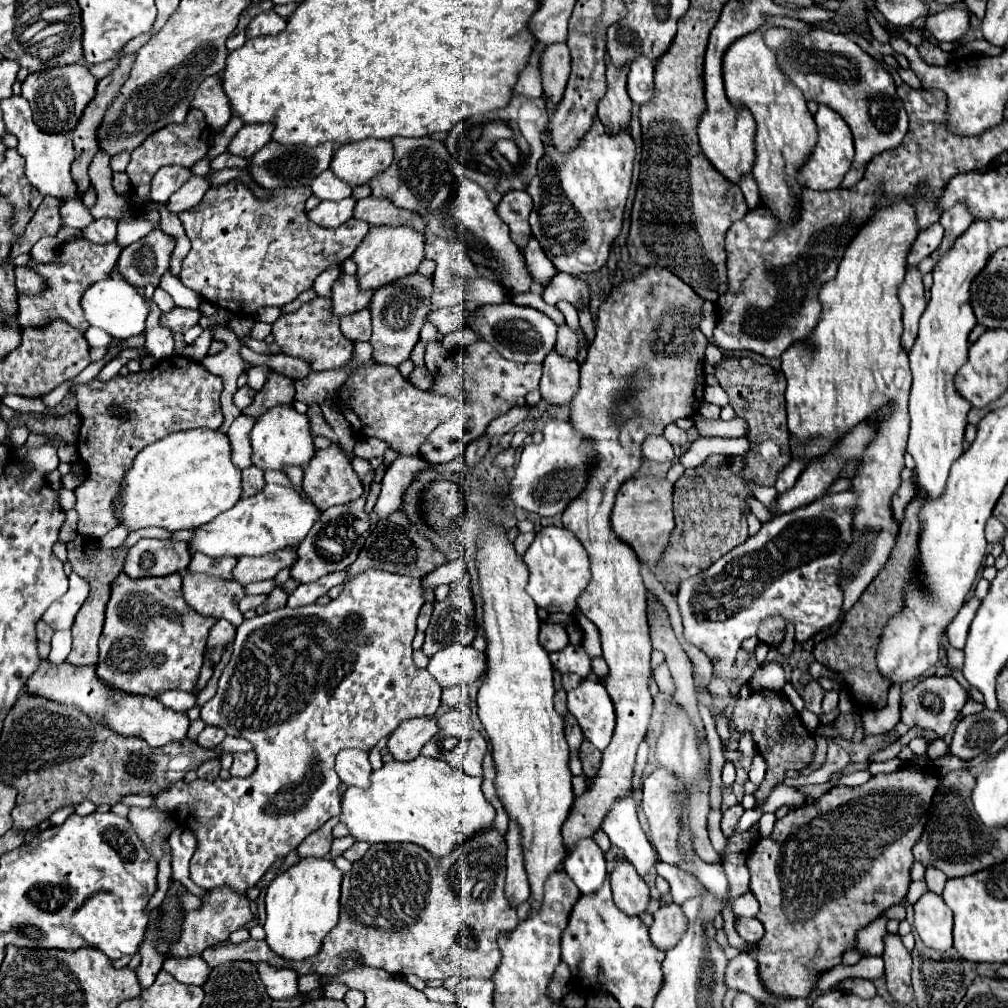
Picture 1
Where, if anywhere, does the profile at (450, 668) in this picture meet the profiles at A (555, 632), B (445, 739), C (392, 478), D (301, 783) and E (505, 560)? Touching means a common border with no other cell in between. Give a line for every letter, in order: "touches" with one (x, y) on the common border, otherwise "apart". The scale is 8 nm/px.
A: apart
B: apart
C: apart
D: touches (433, 677)
E: touches (485, 664)

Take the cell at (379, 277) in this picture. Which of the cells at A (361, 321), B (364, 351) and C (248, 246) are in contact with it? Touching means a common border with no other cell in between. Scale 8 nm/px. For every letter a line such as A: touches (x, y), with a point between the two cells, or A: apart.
A: apart
B: apart
C: touches (360, 242)

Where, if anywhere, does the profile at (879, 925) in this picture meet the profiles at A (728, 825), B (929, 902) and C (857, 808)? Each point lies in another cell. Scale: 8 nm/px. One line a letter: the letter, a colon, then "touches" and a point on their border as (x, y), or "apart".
A: apart
B: apart
C: touches (863, 929)

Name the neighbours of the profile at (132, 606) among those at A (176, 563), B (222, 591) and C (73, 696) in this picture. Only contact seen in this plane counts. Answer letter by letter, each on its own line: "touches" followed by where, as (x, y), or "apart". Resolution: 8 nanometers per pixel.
A: touches (150, 576)
B: touches (191, 606)
C: touches (119, 689)

